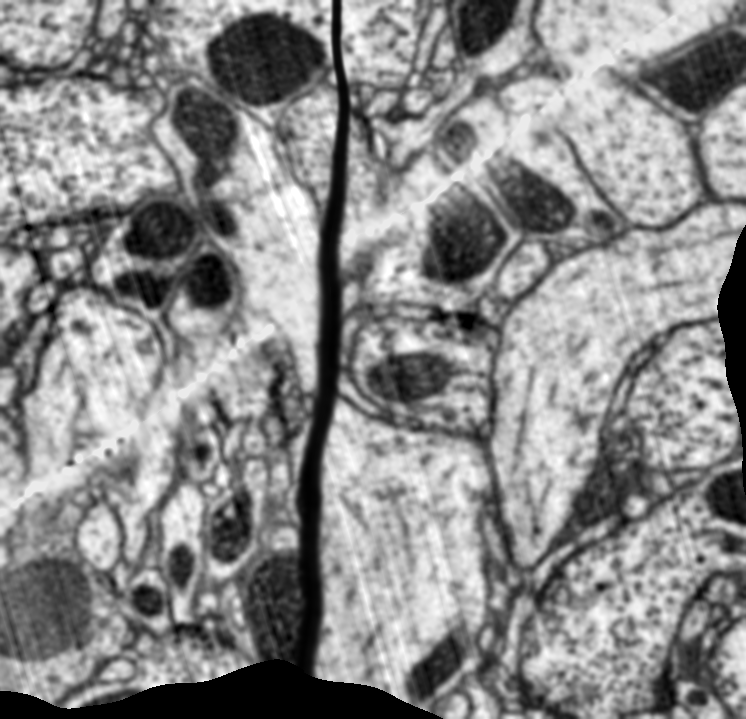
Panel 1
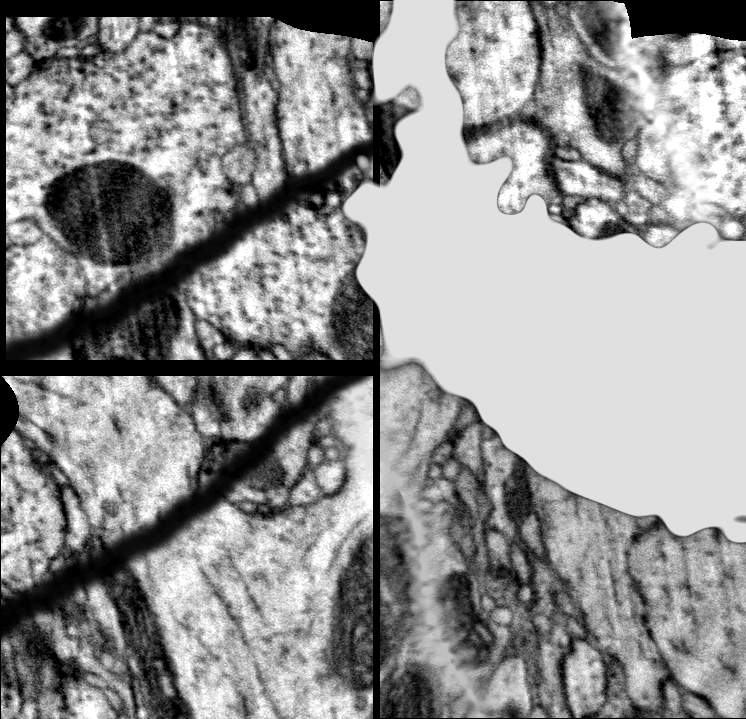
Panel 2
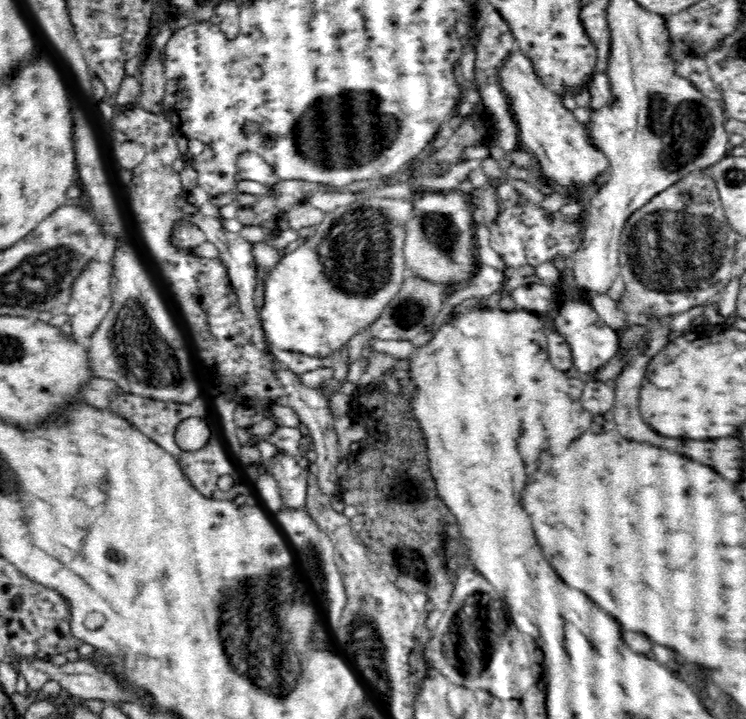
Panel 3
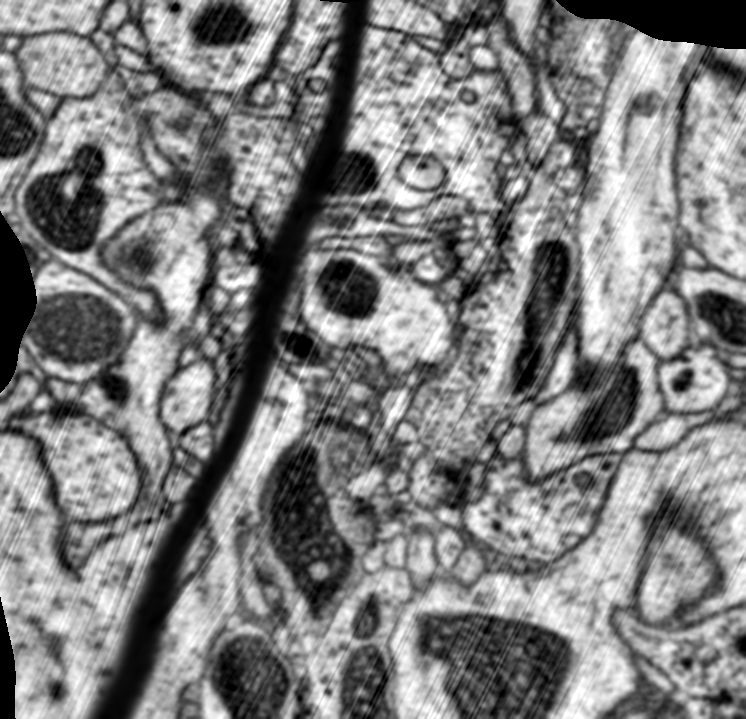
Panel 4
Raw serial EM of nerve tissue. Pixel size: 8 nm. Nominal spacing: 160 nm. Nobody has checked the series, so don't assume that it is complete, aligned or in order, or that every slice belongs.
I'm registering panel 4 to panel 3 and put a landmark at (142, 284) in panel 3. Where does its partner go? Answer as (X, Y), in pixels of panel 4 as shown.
(608, 333)

